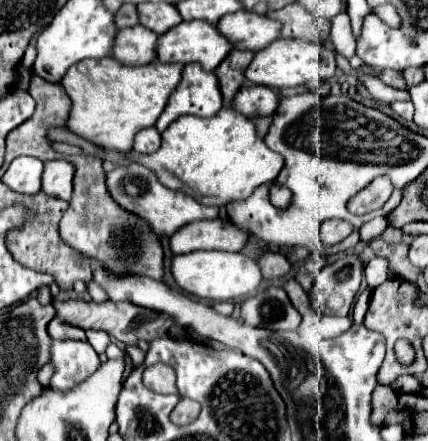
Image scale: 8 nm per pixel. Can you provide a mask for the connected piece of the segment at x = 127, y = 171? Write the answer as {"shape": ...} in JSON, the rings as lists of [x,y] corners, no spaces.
{"shape":[[[130,164],[130,166],[114,168],[112,172],[106,174],[106,180],[108,180],[108,190],[110,190],[112,198],[122,208],[126,208],[130,212],[136,212],[144,220],[148,220],[158,236],[174,234],[180,226],[190,224],[194,220],[218,218],[218,208],[216,206],[204,206],[204,204],[196,202],[194,198],[186,196],[184,192],[176,192],[176,190],[166,188],[164,184],[160,184],[156,174],[152,174],[150,168],[146,168],[142,164]]]}

